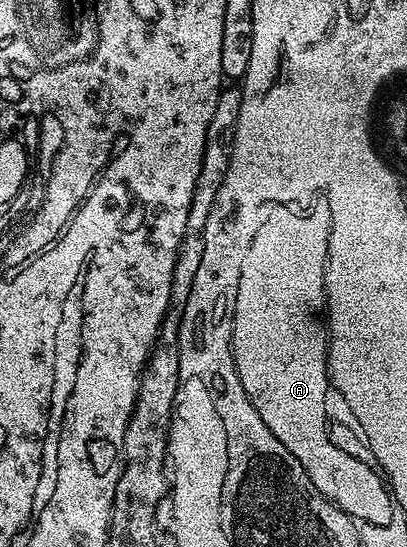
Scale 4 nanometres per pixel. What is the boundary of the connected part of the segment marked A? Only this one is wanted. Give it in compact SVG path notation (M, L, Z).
M274 204L262 216L261 226L255 231L255 239L251 239L251 247L247 251L247 259L243 259L243 271L239 271L239 291L235 295L235 311L233 312L233 362L235 371L239 375L239 383L243 383L243 391L247 391L247 399L259 411L259 419L267 423L271 435L303 463L303 471L319 487L319 491L333 505L338 505L348 517L358 523L367 525L386 525L389 522L389 501L385 501L385 489L377 485L377 477L365 469L365 465L357 465L357 461L349 461L349 457L341 457L329 441L325 441L325 429L321 429L321 393L325 393L325 333L321 333L321 321L317 321L317 313L321 313L321 261L325 261L325 233L329 233L329 213L325 209L317 209L313 217L297 217L297 213L290 211L288 204Z

